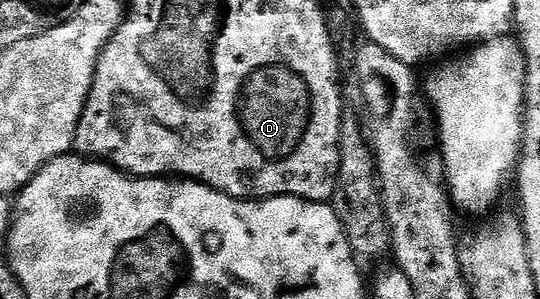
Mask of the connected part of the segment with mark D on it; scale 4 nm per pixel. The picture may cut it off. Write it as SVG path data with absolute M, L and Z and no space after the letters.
M249 73L241 79L239 87L237 87L237 93L235 93L235 101L237 101L237 95L241 95L239 103L241 107L239 109L247 109L247 111L239 111L239 117L245 117L245 119L235 119L241 135L245 137L245 141L249 141L249 145L269 163L269 165L287 165L291 163L291 159L297 155L297 151L303 147L303 141L309 133L309 129L313 127L313 119L315 119L315 95L313 95L313 89L307 81L307 77L301 77L305 79L307 87L295 87L295 85L301 85L301 79L299 79L299 73L293 73L289 77L289 83L293 81L293 87L279 87L277 91L269 85L263 91L253 93L251 89L247 87L255 87L257 83L249 83L247 81Z

